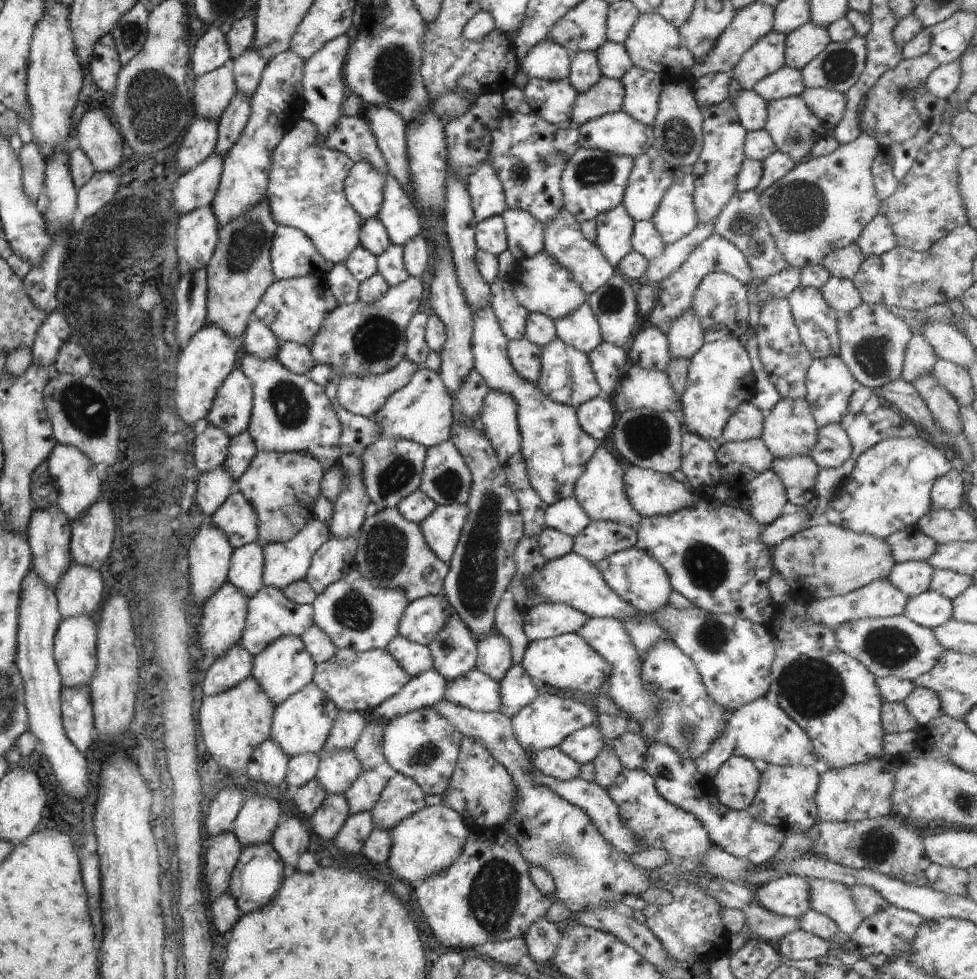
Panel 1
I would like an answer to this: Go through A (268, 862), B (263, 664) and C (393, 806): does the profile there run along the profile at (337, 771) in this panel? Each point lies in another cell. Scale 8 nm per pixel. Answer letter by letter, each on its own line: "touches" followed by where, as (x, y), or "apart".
A: apart
B: apart
C: apart

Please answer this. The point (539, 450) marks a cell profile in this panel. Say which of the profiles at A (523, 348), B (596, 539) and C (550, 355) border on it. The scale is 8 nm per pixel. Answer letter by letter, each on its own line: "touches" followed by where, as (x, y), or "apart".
A: touches (512, 367)
B: apart
C: touches (552, 400)

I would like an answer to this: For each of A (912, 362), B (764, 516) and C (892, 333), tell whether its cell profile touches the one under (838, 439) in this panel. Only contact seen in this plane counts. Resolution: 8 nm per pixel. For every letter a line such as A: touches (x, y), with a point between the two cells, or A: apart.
A: apart
B: apart
C: apart

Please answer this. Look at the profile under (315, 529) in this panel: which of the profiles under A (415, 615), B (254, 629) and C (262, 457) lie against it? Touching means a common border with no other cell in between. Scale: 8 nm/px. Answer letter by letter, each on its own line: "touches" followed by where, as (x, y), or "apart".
A: apart
B: touches (271, 585)
C: touches (289, 537)

